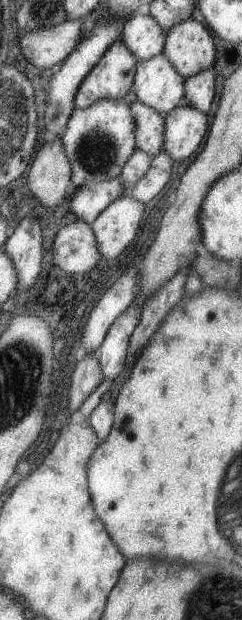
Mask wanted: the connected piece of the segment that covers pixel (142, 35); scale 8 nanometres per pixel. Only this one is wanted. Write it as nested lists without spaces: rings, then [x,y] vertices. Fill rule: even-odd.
[[[133,16],[123,27],[122,42],[139,60],[145,61],[164,53],[167,32],[153,16]]]

